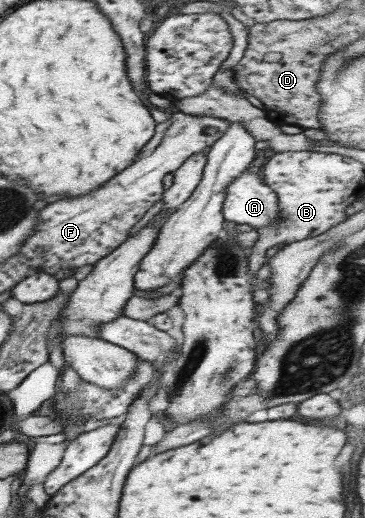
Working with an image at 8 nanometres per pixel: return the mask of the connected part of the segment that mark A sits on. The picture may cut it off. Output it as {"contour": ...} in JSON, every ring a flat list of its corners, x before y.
{"contour":[[246,169,226,188,221,206,225,221,259,230,278,222,277,195]]}

